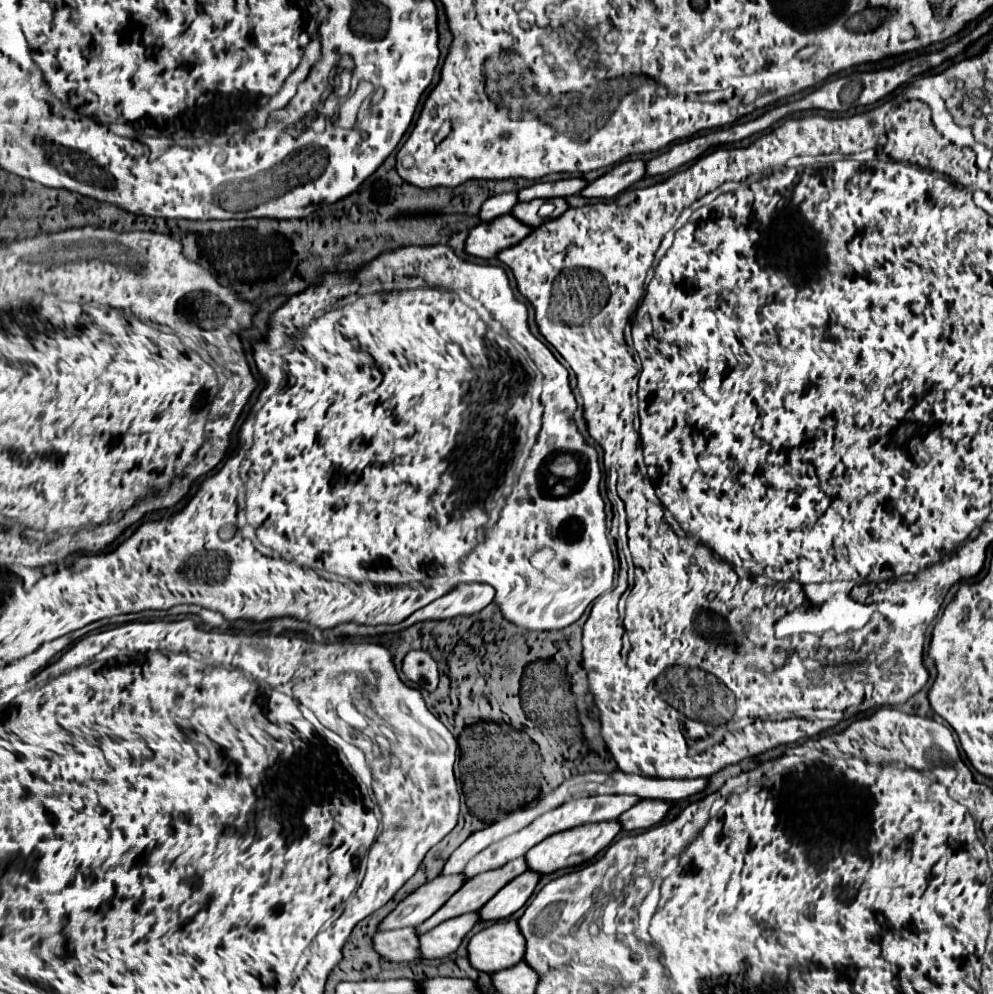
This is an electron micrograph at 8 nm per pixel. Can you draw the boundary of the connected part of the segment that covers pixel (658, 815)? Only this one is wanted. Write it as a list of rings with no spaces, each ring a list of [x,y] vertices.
[[[637,802],[633,808],[621,814],[619,822],[627,832],[647,830],[653,828],[657,822],[661,822],[669,808],[671,808],[669,802]]]

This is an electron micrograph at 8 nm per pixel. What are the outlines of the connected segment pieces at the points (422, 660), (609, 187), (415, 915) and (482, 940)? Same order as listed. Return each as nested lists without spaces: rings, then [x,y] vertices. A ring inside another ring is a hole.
[[[411,650],[403,660],[403,674],[419,688],[433,692],[439,684],[437,662],[425,650]]]
[[[627,160],[605,172],[601,178],[589,182],[579,194],[585,198],[613,198],[645,176],[645,162]]]
[[[437,876],[435,880],[419,886],[413,890],[405,900],[401,900],[385,920],[377,926],[377,930],[395,930],[395,928],[405,928],[405,926],[419,926],[425,922],[429,916],[433,916],[445,902],[447,898],[453,896],[457,888],[463,886],[463,876]]]
[[[515,920],[497,922],[481,932],[477,932],[469,944],[469,964],[479,970],[493,974],[503,968],[511,968],[523,960],[525,938],[517,930]]]

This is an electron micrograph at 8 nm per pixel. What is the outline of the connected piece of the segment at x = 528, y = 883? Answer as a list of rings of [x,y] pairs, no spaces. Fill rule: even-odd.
[[[527,870],[525,874],[517,876],[513,882],[509,882],[509,886],[505,886],[505,890],[501,890],[501,894],[495,894],[493,900],[489,900],[477,914],[479,920],[489,922],[489,920],[505,920],[511,914],[515,914],[533,894],[537,882],[541,876],[537,876],[537,872]]]

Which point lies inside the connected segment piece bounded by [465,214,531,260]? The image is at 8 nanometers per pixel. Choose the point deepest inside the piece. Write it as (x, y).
(484, 241)

